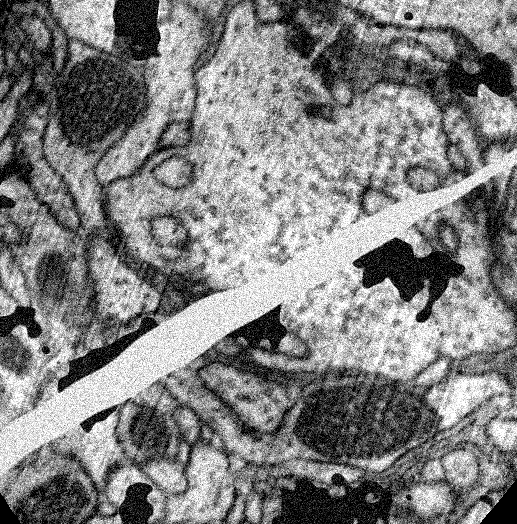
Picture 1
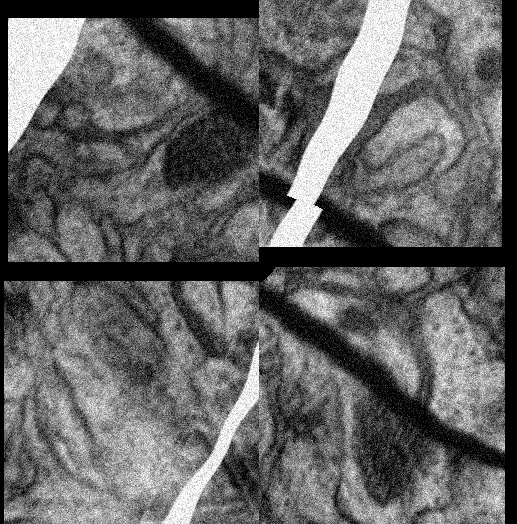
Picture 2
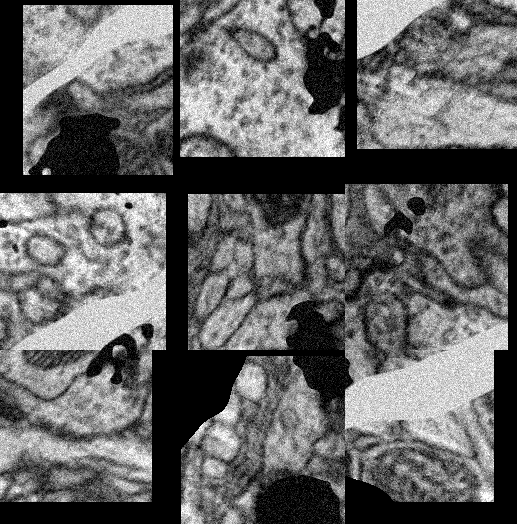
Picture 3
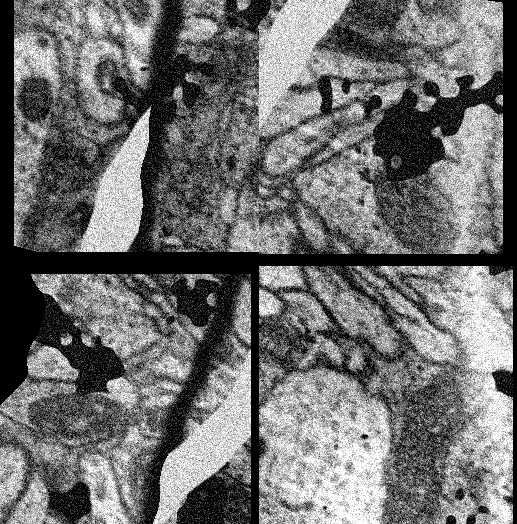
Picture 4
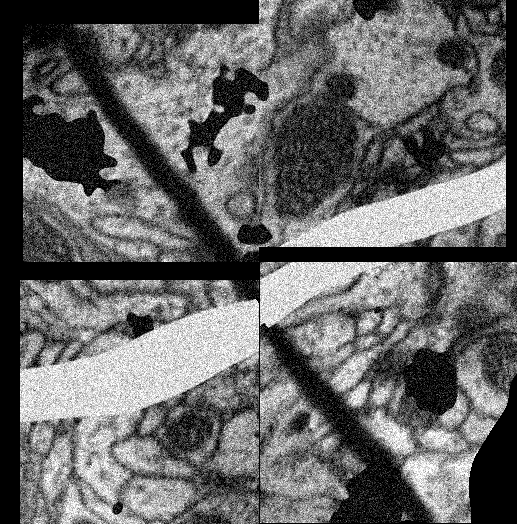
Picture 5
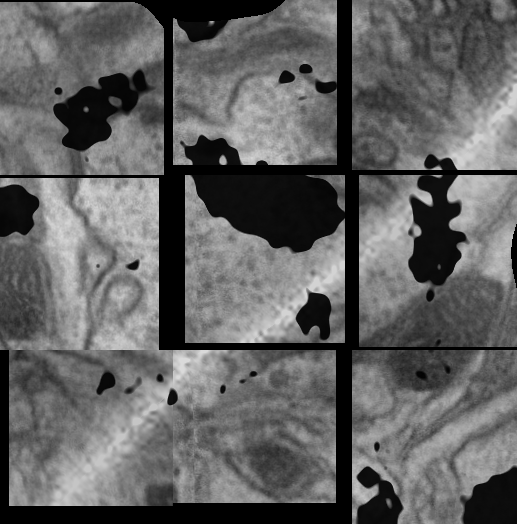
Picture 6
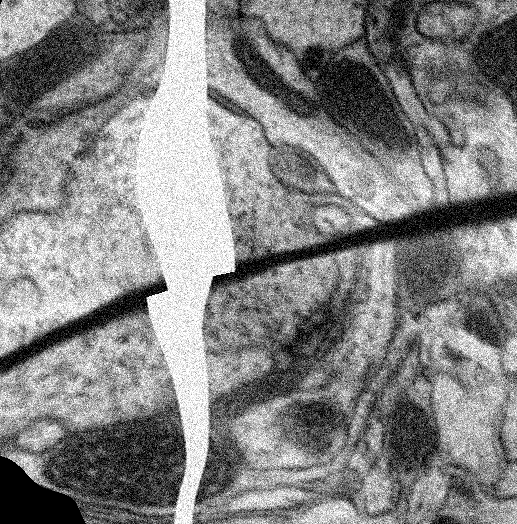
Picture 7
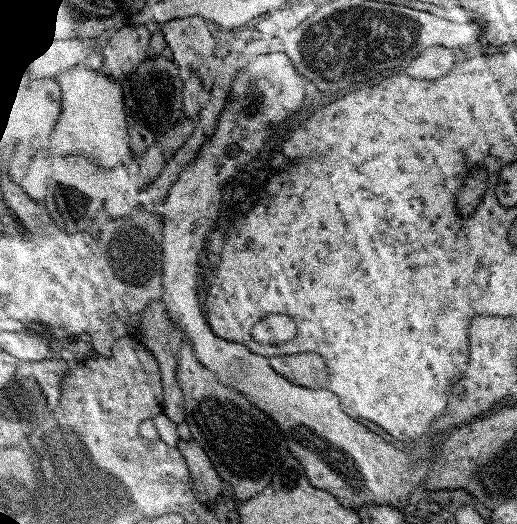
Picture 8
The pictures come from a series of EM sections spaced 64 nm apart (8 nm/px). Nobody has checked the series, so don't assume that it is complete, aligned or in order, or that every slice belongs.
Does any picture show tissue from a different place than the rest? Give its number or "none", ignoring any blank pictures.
4

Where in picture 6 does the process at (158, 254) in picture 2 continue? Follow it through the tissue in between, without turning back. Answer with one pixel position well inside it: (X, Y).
(446, 484)

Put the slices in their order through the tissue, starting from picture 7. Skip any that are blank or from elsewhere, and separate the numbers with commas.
7, 8, 6, 1, 5, 2, 3

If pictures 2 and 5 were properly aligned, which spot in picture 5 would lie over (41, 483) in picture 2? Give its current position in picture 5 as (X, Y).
(334, 457)

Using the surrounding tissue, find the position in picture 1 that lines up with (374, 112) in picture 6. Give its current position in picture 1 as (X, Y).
(470, 200)

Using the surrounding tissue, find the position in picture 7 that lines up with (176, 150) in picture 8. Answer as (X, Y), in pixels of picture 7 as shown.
(386, 376)

